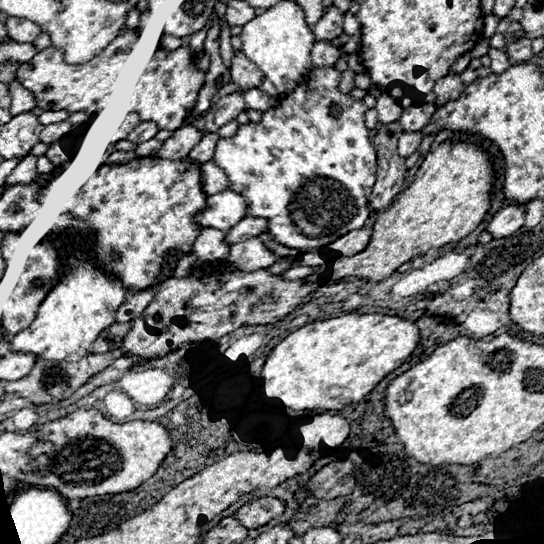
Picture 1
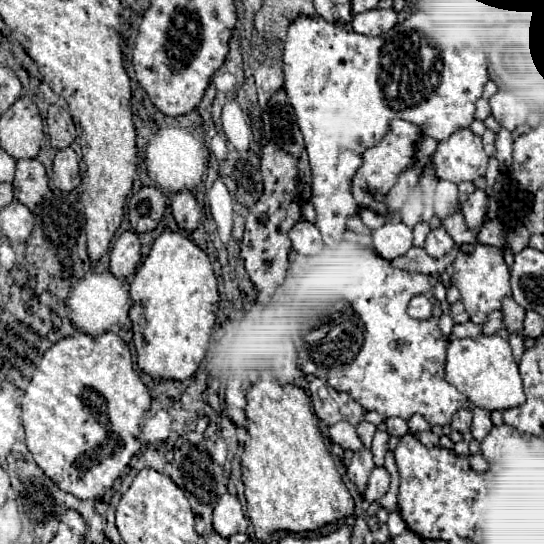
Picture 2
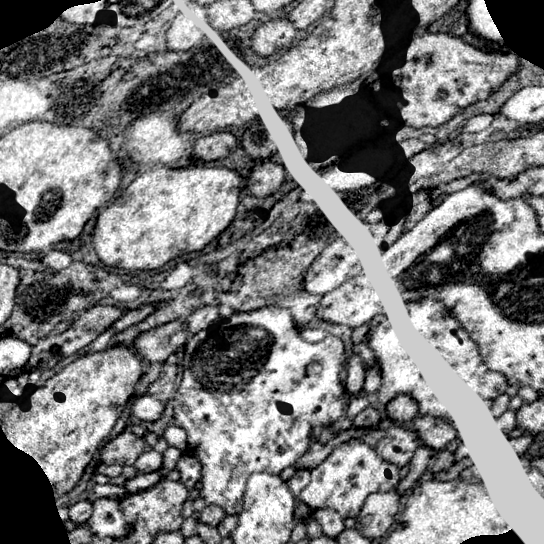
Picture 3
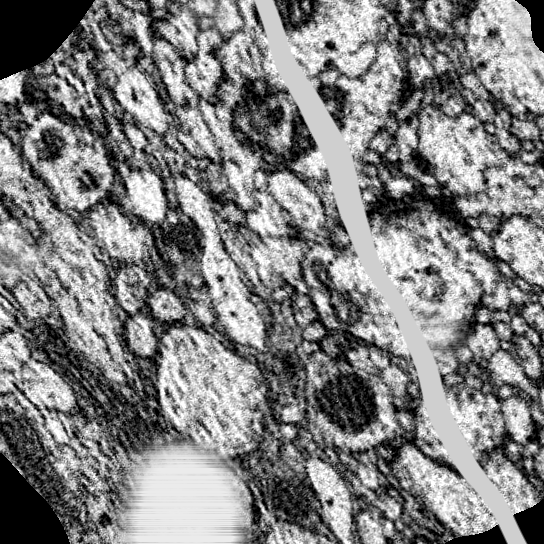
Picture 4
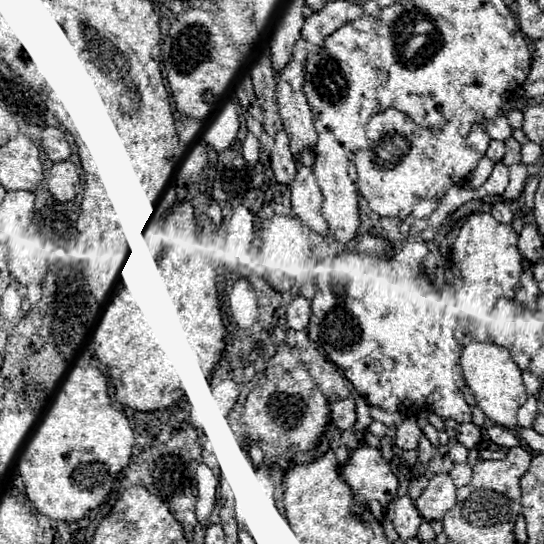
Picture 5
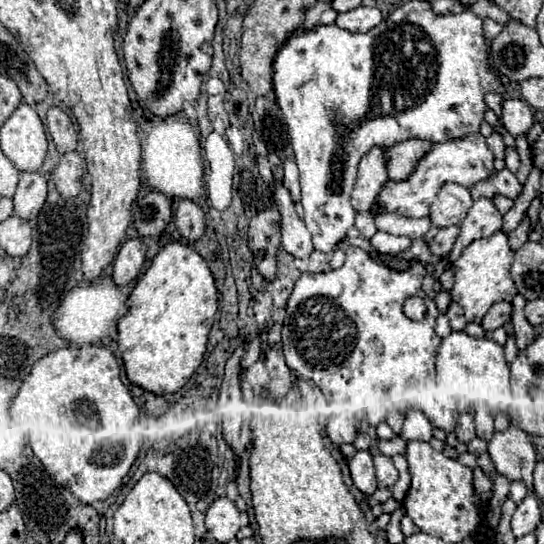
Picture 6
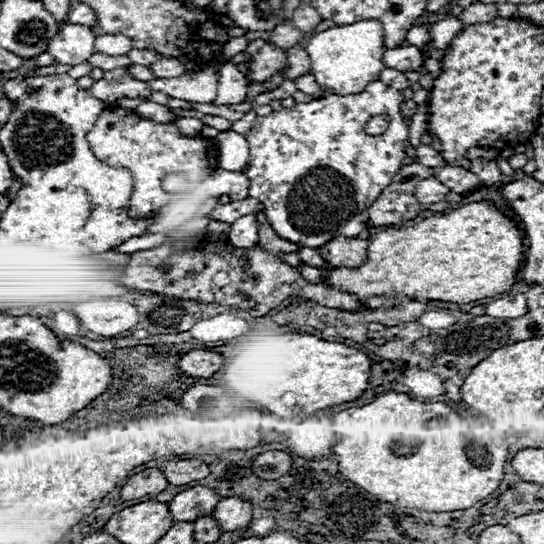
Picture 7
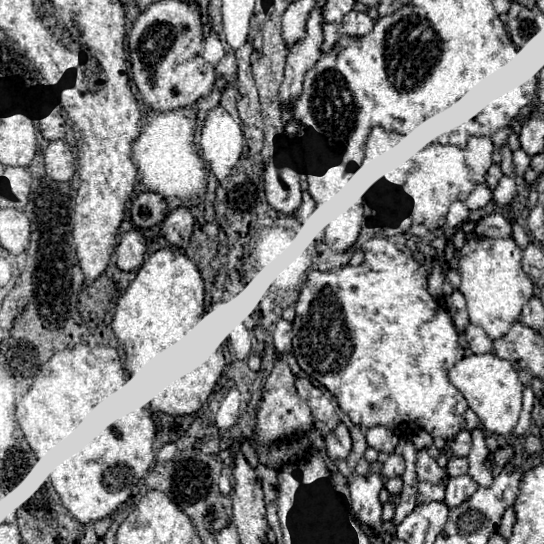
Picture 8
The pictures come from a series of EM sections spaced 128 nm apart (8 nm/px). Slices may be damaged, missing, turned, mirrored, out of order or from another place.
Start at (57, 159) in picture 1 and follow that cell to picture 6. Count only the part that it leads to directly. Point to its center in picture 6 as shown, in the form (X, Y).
(468, 161)

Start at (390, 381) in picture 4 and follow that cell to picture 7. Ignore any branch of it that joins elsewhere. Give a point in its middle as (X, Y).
(430, 190)

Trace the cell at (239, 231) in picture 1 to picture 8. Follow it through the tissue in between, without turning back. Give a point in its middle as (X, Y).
(444, 58)

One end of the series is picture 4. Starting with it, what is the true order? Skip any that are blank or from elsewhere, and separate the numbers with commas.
4, 5, 8, 3, 6, 2, 7, 1

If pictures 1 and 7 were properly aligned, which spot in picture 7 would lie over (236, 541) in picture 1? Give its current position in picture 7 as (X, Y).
(153, 492)

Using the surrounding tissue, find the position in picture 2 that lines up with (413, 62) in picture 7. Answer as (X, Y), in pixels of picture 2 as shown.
(481, 433)

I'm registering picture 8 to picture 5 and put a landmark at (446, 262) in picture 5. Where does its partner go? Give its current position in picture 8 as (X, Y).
(452, 279)

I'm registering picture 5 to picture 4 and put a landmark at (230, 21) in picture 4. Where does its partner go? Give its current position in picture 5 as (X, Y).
(368, 15)

